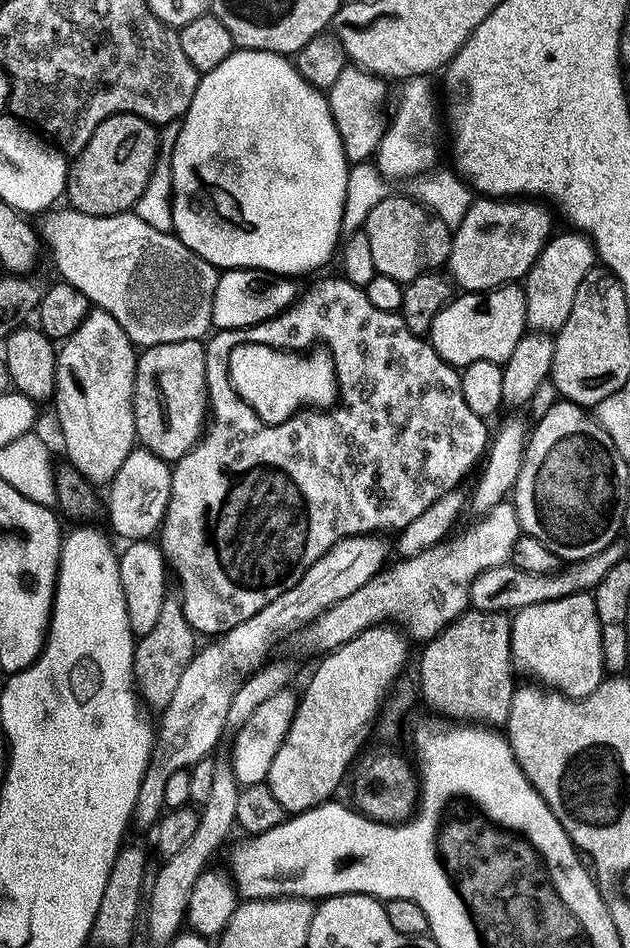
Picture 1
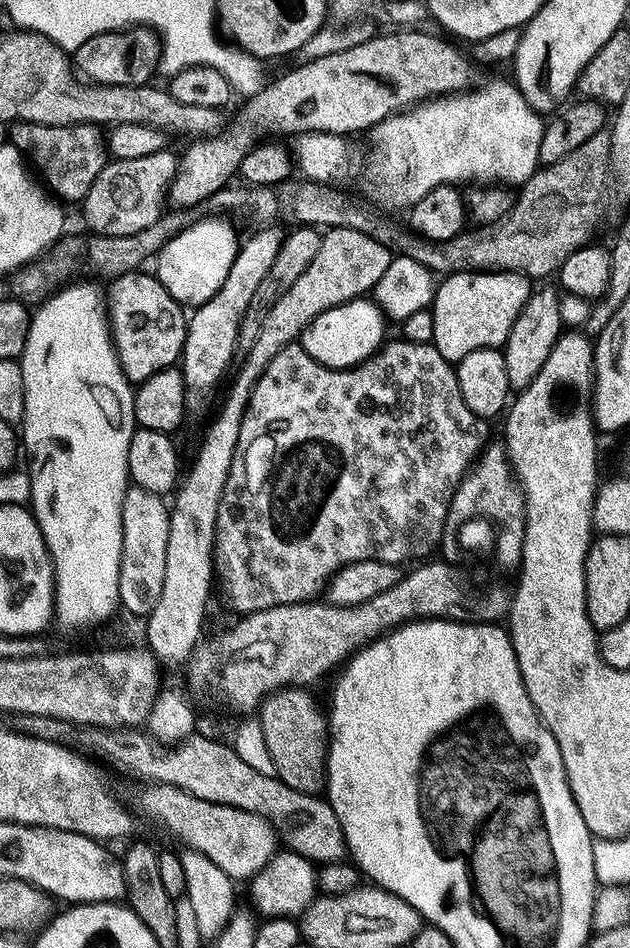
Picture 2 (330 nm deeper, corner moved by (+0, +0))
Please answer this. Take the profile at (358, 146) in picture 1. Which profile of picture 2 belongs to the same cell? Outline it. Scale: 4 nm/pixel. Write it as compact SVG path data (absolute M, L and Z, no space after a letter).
M279 226L261 227L253 231L248 241L241 243L236 249L236 257L230 266L230 274L226 274L226 282L220 289L195 309L196 312L187 317L188 333L184 339L184 355L182 371L184 374L184 410L189 417L209 415L208 407L216 396L216 387L224 375L229 375L228 367L232 364L232 355L238 352L240 343L240 327L242 318L250 306L250 298L254 298L262 278L278 258L278 250L286 235L285 229Z

